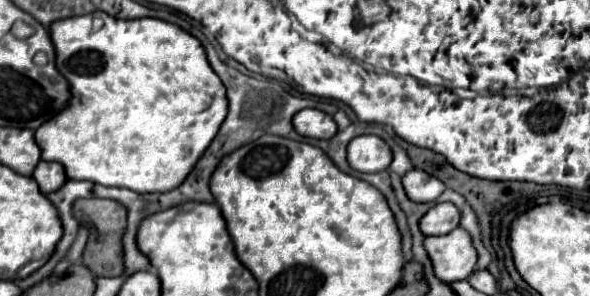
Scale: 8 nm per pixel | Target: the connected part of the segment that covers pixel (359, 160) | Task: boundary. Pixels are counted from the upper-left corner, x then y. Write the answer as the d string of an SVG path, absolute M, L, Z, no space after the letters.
M359 135L347 145L347 161L351 169L363 173L385 171L391 163L391 149L377 135Z

